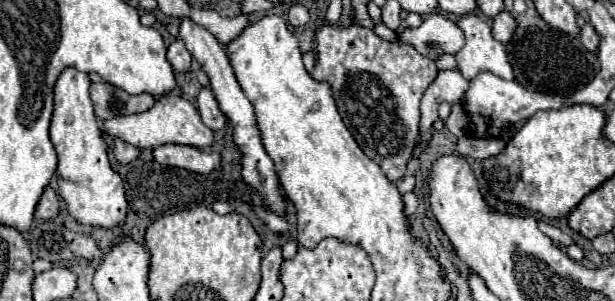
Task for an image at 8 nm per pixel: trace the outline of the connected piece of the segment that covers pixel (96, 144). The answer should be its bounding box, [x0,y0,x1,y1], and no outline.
[50,67,126,227]

